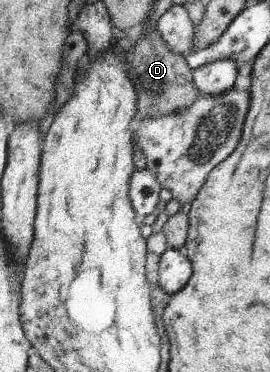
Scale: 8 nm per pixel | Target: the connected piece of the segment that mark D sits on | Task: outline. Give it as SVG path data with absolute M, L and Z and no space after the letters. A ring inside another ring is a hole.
M157 29L137 41L129 61L128 76L139 95L137 103L141 121L149 114L153 114L155 118L162 118L190 108L200 95L192 71L187 65L186 56L173 53Z

